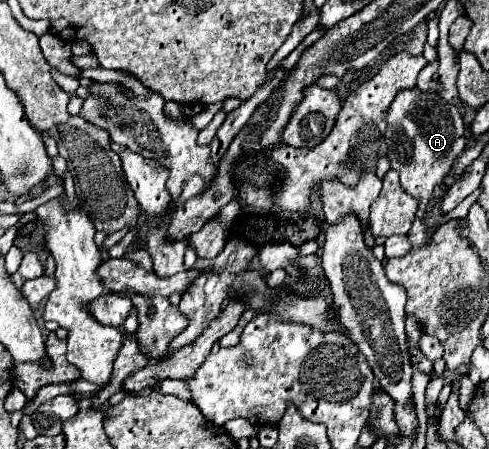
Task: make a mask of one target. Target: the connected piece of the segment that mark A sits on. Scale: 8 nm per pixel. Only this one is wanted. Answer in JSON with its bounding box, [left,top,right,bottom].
[384,87,466,247]

